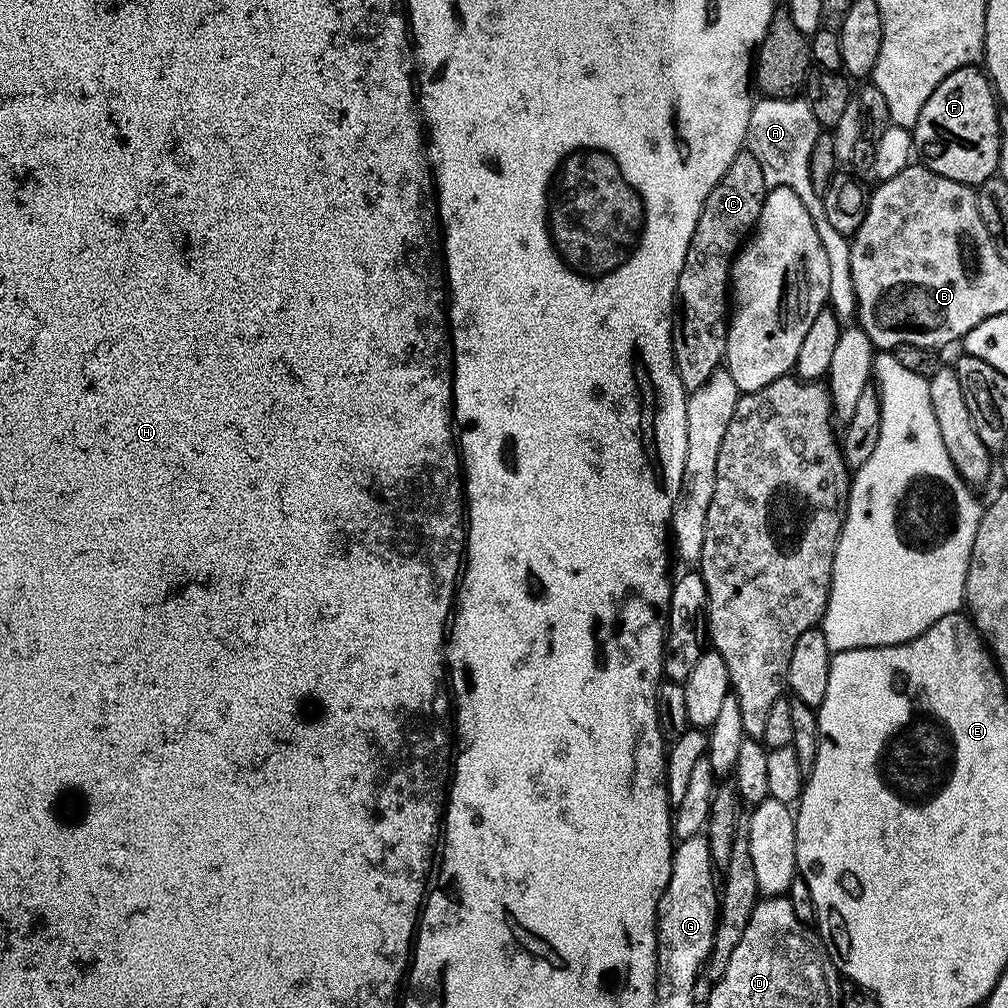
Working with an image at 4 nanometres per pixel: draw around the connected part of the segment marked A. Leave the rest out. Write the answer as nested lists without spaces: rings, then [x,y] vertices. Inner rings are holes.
[[[764,96],[752,105],[746,142],[749,149],[761,159],[762,174],[765,175],[768,188],[770,190],[773,188],[792,189],[798,198],[802,199],[818,233],[818,240],[826,251],[827,262],[834,271],[835,279],[848,282],[852,279],[850,274],[851,243],[846,236],[839,234],[838,230],[830,225],[823,195],[814,190],[810,181],[810,153],[821,131],[822,127],[816,120],[807,99],[792,97],[784,100]],[[831,243],[836,244],[836,248]]]

